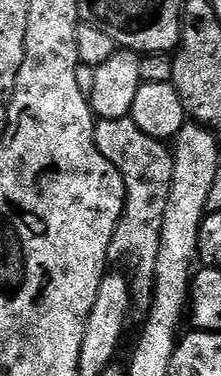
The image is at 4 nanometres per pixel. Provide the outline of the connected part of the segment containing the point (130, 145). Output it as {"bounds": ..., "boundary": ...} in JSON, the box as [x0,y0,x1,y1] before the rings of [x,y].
{"bounds":[94,116,176,307],"boundary":[[[129,116],[124,119],[99,120],[94,127],[94,142],[96,151],[100,151],[100,155],[104,155],[104,159],[116,167],[116,171],[120,171],[120,179],[124,179],[126,188],[126,209],[112,235],[110,255],[115,262],[126,261],[133,304],[146,307],[154,294],[156,255],[160,255],[160,235],[176,158],[167,142],[157,141],[152,135],[144,135],[144,131],[140,131],[140,127],[136,127]]]}

